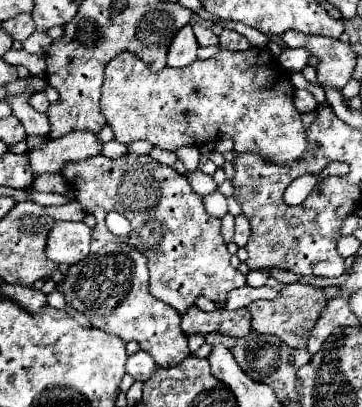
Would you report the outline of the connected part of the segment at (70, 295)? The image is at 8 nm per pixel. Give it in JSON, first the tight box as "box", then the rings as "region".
{"box":[57,243,187,367],"region":[[[109,243],[97,253],[69,267],[63,283],[57,285],[67,305],[87,315],[93,327],[115,333],[125,341],[137,341],[151,353],[159,367],[179,365],[187,355],[187,337],[179,327],[181,315],[149,293],[147,257],[127,243]]]}

